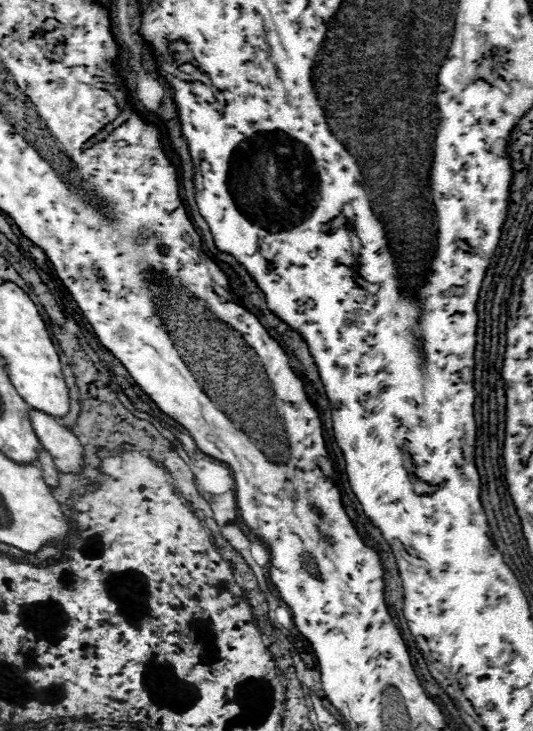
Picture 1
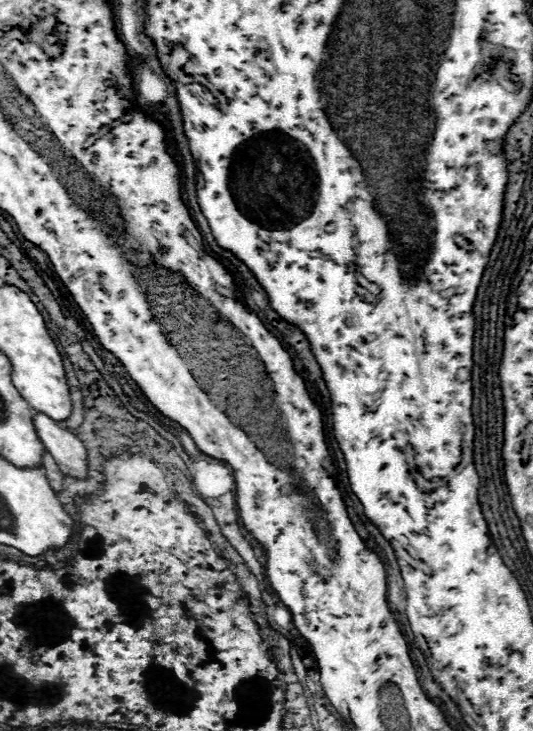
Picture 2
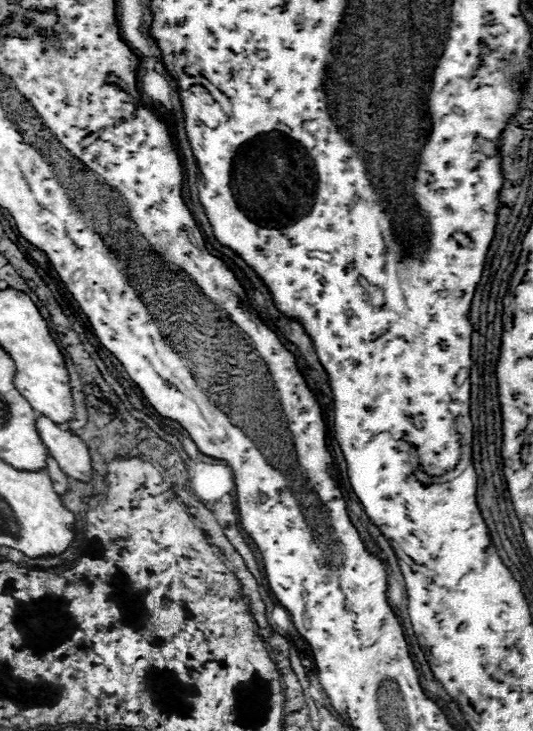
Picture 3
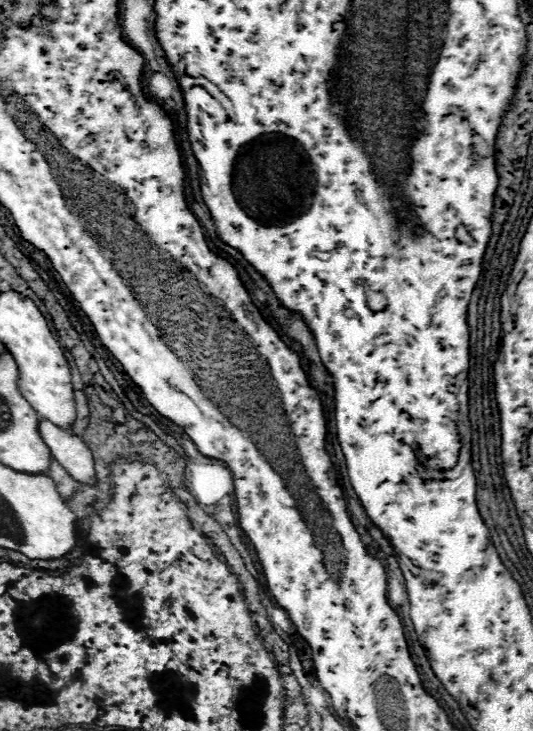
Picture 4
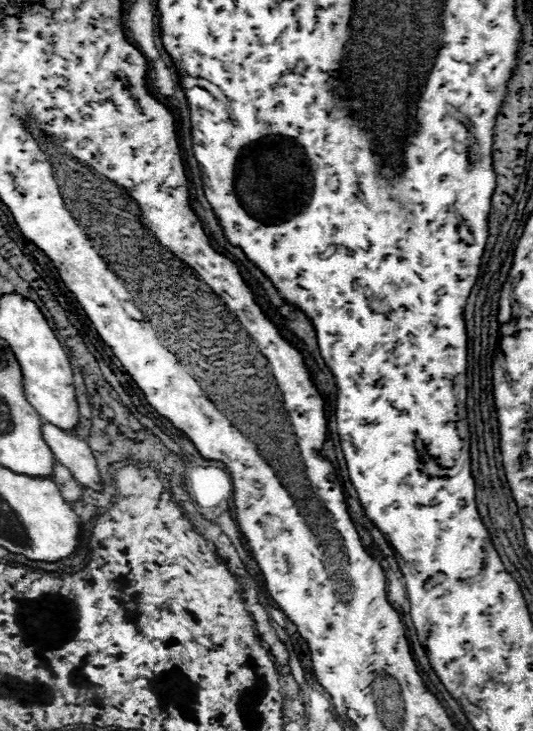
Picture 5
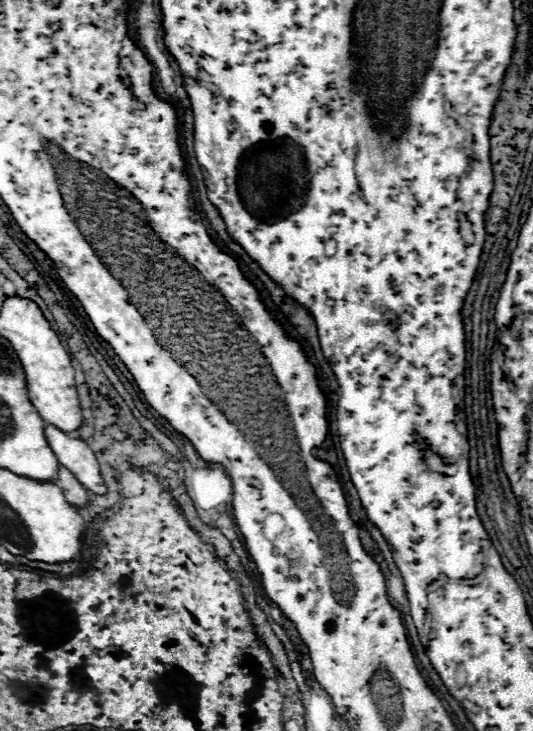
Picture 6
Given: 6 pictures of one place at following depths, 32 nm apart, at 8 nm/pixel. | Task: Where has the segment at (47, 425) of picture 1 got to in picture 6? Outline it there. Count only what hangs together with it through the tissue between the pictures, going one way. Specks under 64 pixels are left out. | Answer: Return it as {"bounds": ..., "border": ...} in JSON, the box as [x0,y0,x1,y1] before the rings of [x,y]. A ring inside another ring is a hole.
{"bounds":[44,426,108,494],"border":[[[46,426],[44,434],[58,462],[68,468],[80,480],[80,484],[84,484],[84,488],[88,488],[92,494],[106,494],[108,488],[100,474],[98,460],[84,440],[70,438],[54,426]]]}

